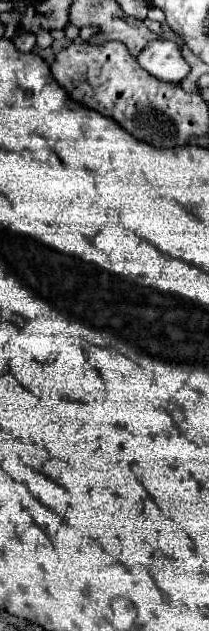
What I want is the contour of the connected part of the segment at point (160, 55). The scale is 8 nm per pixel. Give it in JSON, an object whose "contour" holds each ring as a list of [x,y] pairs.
{"contour":[[[157,39],[145,45],[137,57],[139,65],[153,77],[165,83],[179,83],[189,75],[189,65],[181,57],[181,49],[173,41]]]}

